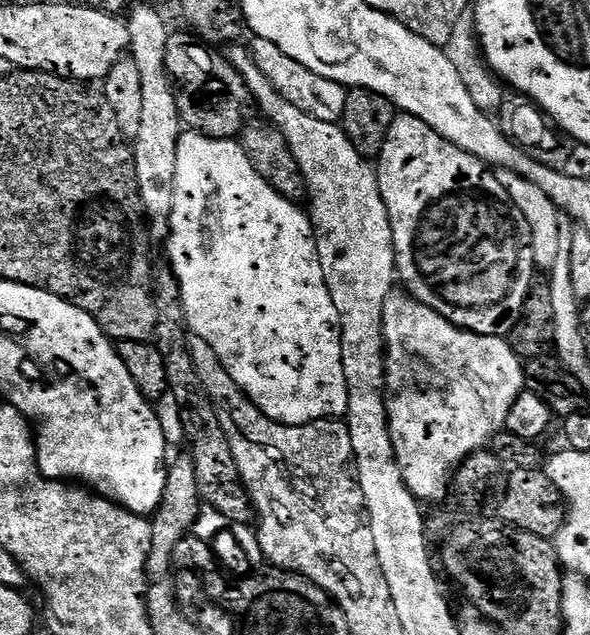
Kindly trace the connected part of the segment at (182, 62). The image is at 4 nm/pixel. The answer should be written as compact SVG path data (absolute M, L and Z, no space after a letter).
M172 33L165 48L167 75L175 87L180 123L188 131L210 138L238 139L245 120L252 117L251 92L222 53L214 54L210 45L200 44L190 33L187 34Z

